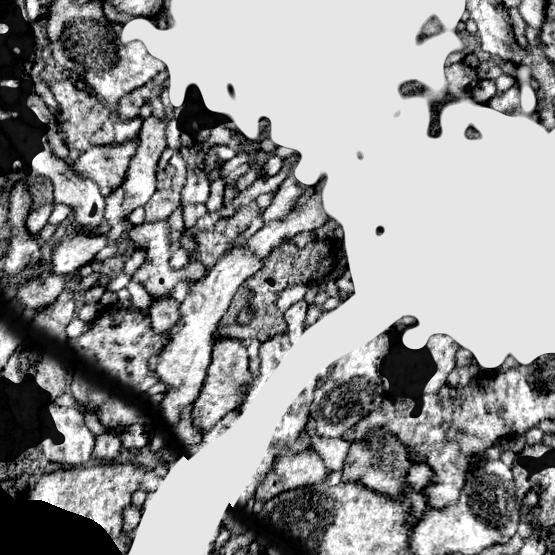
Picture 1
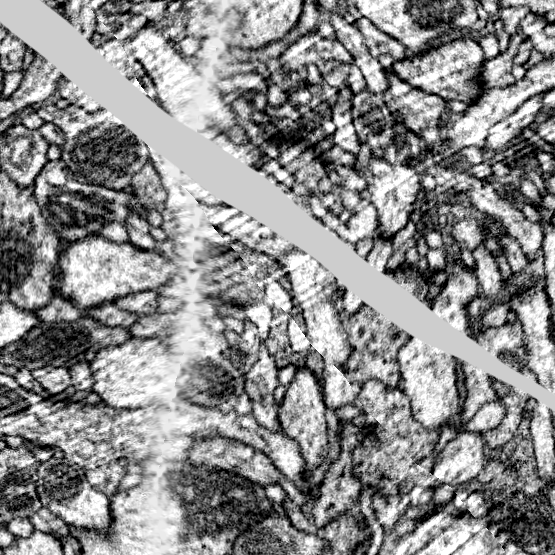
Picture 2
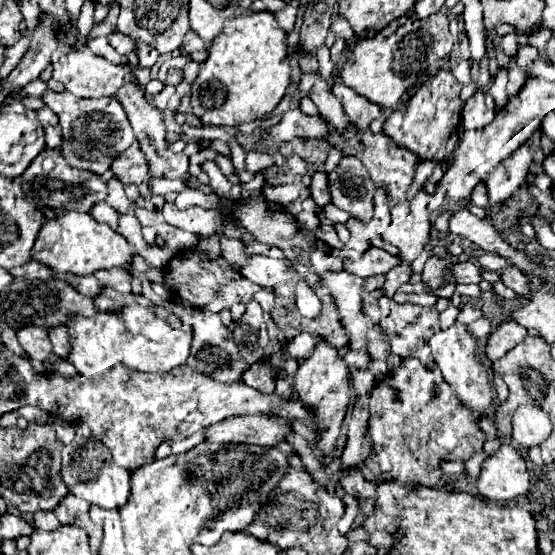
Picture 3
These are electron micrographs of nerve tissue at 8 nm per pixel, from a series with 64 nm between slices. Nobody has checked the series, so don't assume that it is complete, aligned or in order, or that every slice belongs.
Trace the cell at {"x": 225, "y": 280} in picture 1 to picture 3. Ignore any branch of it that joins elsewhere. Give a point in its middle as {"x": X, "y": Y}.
{"x": 347, "y": 288}

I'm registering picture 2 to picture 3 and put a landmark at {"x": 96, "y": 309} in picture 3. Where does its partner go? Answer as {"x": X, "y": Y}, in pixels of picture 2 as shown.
{"x": 119, "y": 340}

